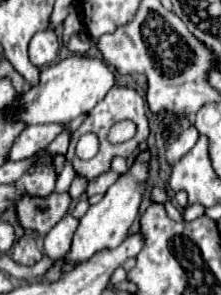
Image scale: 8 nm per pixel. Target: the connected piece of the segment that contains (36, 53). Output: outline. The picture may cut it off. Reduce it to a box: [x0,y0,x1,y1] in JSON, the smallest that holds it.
[29,29,59,67]

